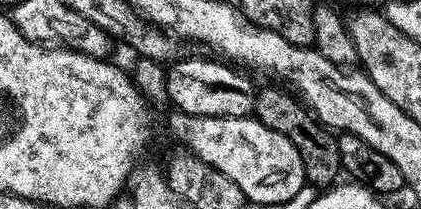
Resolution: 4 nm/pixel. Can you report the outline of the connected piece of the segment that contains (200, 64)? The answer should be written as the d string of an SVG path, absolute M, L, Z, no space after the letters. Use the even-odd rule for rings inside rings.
M193 56L190 60L176 60L168 65L165 74L165 95L168 103L173 103L177 112L186 112L189 116L226 116L227 118L239 118L252 113L257 94L255 84L244 76L246 75L244 71L220 59L200 60L199 57Z

